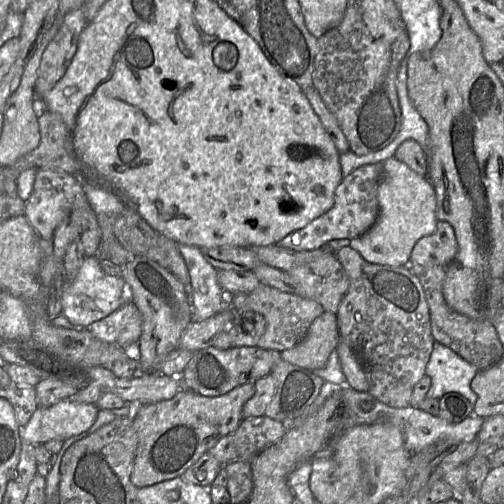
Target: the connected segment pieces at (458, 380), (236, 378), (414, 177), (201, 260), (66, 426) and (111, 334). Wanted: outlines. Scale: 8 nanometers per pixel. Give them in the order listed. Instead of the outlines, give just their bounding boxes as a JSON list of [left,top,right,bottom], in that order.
[[425,341,477,406],[179,346,273,397],[350,156,436,266],[177,243,227,321],[20,399,98,445],[86,300,142,349]]

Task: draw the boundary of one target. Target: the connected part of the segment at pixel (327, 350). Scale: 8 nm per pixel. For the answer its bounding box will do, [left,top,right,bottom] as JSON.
[281,311,340,370]

